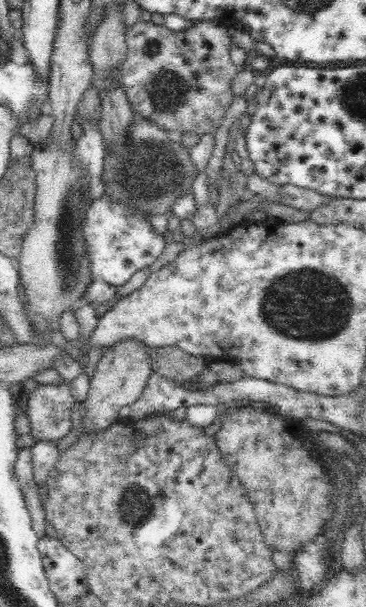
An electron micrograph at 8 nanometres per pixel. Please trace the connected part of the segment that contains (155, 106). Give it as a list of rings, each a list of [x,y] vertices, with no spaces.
[[[214,18],[194,21],[192,27],[179,32],[151,21],[137,21],[125,30],[127,53],[120,67],[120,81],[135,115],[154,121],[168,132],[196,133],[200,137],[216,132],[234,101],[231,81],[238,71],[231,60],[232,41],[227,27],[222,27],[218,18]]]

